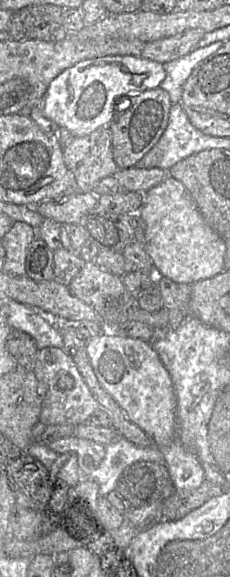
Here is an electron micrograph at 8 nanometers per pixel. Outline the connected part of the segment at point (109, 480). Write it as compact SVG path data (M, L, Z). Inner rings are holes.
M122 437L106 446L106 456L89 479L100 485L100 497L116 490L124 470L138 461L155 461L165 464L165 459L156 446L140 447Z

